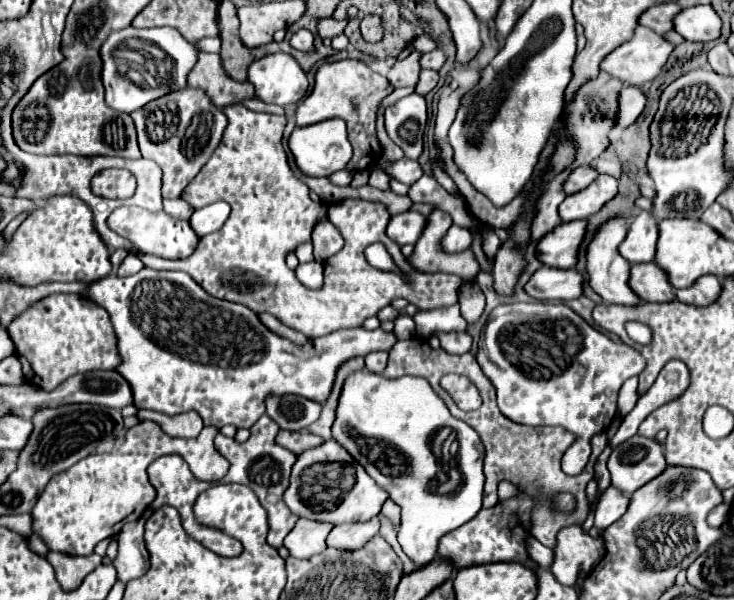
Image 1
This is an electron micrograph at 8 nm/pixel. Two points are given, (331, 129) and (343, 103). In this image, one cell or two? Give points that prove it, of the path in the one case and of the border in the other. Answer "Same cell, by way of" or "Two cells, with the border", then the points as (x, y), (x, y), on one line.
Two cells, with the border (297, 126), (308, 127), (327, 119), (344, 119), (349, 141), (354, 149), (348, 168)

